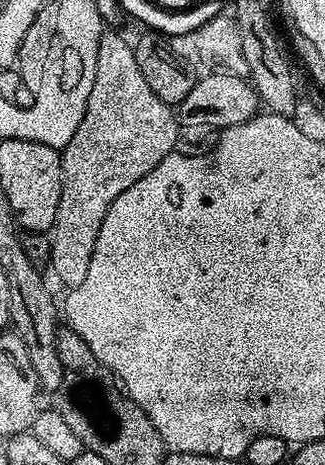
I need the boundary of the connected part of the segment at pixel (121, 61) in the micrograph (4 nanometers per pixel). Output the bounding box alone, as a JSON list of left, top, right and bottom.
[49,29,179,289]

